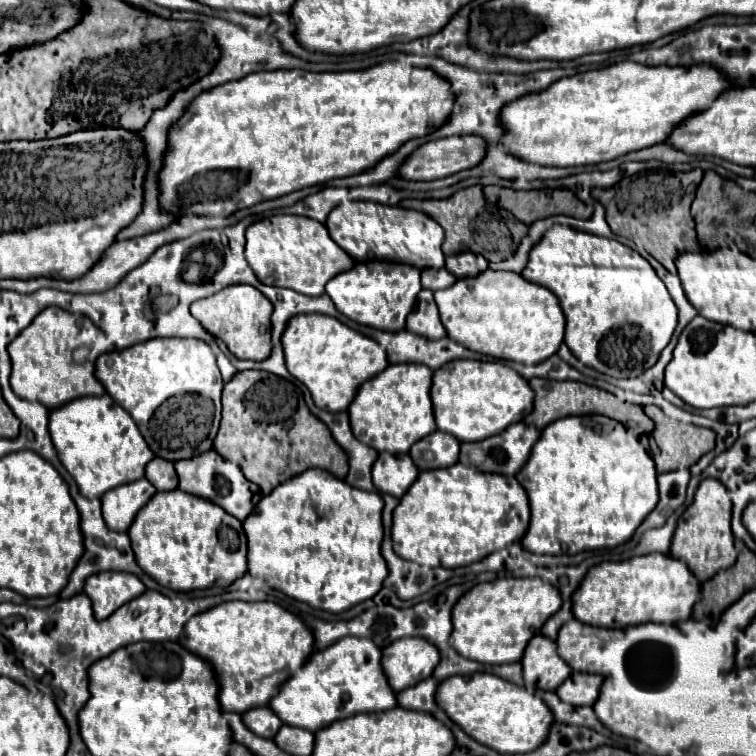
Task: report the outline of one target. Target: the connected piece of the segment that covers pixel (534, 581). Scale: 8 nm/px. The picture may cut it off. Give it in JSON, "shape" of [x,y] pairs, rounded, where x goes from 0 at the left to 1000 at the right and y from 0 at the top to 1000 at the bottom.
{"shape":[[[661,765],[619,780],[598,810],[601,857],[638,878],[688,876],[704,841],[717,836],[720,823],[743,802],[743,788],[730,770],[717,765]]]}

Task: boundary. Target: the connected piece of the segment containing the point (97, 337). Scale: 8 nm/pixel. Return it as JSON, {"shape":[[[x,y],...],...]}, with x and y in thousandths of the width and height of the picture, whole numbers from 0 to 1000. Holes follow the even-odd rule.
{"shape":[[[63,405],[11,458],[16,471],[16,516],[29,529],[53,532],[66,542],[98,526],[135,524],[140,516],[124,497],[124,481],[135,466],[148,460],[148,452],[119,421],[87,413],[77,405]],[[108,458],[116,460],[116,471],[111,479],[103,479],[98,476],[98,463]]]}

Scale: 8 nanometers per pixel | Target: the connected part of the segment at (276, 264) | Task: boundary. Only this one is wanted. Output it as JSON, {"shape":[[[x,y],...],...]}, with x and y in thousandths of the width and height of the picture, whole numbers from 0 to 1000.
{"shape":[[[357,286],[325,304],[325,347],[354,378],[384,381],[407,392],[426,392],[429,378],[444,362],[468,352],[468,344],[434,312],[429,296],[405,286]]]}

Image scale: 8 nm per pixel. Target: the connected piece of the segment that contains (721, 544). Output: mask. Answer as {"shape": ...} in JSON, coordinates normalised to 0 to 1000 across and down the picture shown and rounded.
{"shape":[[[947,632],[929,635],[921,648],[918,664],[907,672],[907,677],[897,690],[889,725],[886,725],[889,735],[897,741],[905,741],[926,770],[939,767],[952,754],[960,754],[974,738],[966,688],[968,688],[968,661],[966,661],[963,646]]]}

